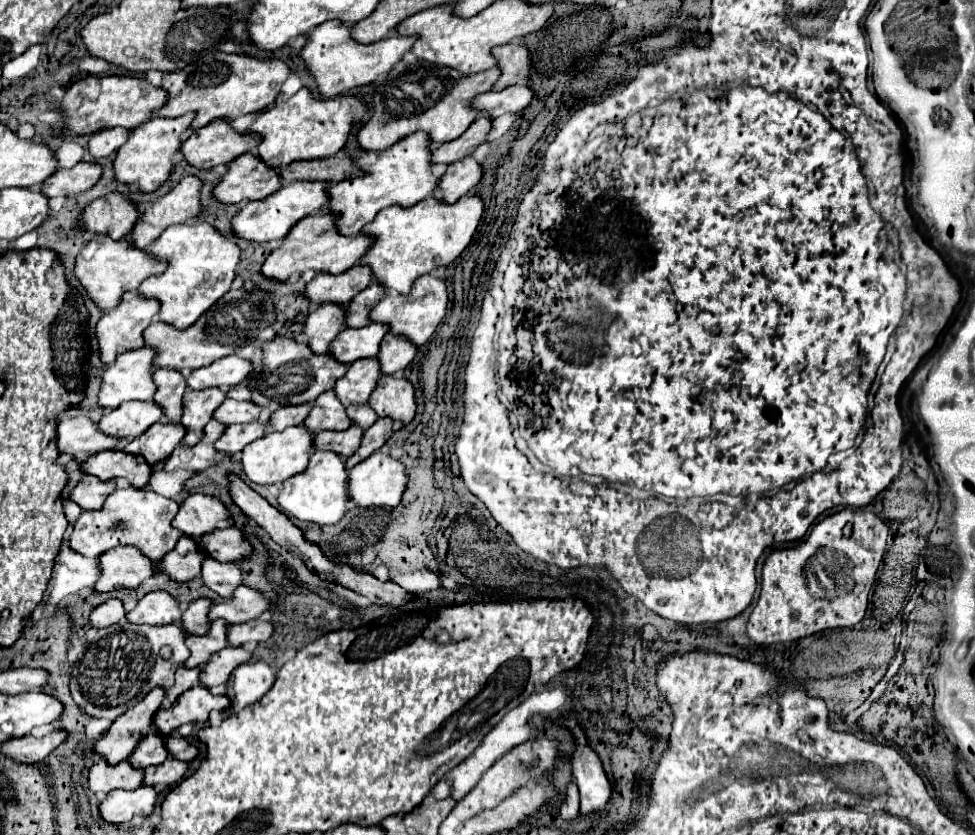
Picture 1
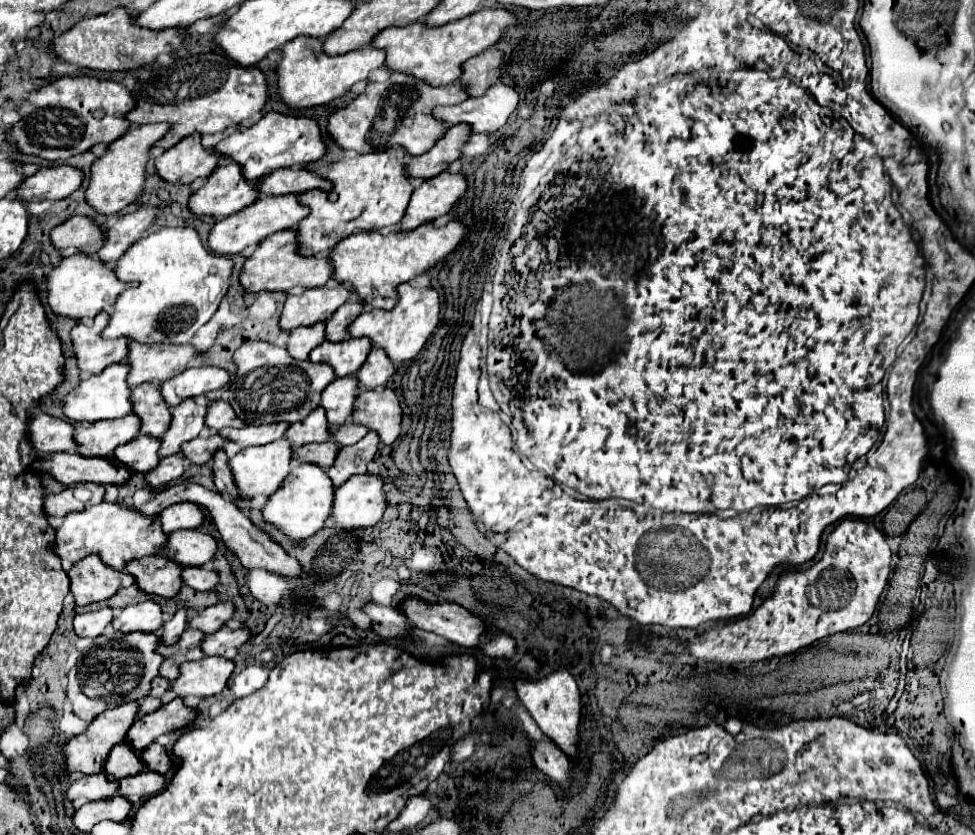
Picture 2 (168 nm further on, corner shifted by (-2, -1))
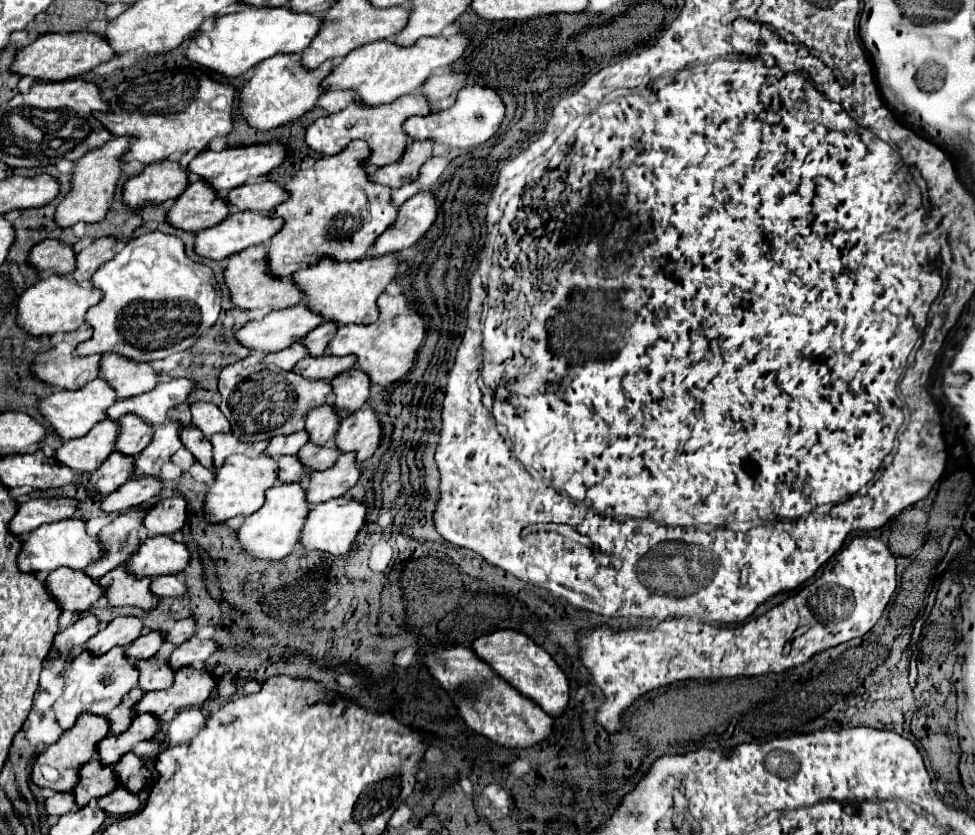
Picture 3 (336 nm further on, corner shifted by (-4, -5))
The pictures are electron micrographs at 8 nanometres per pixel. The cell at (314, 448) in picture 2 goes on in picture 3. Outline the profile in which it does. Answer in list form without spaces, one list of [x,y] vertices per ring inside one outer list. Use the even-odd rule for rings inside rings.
[[[292,455],[278,457],[278,481],[280,483],[294,483],[296,479],[302,481],[304,473],[306,473],[306,469],[296,457],[292,457]]]

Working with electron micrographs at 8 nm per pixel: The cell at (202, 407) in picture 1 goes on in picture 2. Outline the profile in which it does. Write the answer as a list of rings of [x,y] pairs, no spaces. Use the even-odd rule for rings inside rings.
[[[184,399],[178,407],[172,407],[172,425],[162,437],[160,445],[160,457],[168,457],[180,451],[182,443],[188,443],[190,439],[198,437],[200,431],[206,427],[204,417],[206,417],[208,407],[198,405],[196,399]]]

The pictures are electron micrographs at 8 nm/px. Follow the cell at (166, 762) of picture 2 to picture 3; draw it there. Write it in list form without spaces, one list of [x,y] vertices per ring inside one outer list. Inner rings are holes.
[[[132,753],[124,755],[124,759],[120,759],[120,761],[114,765],[114,771],[116,771],[118,783],[120,783],[126,791],[134,791],[134,793],[138,793],[140,789],[144,789],[144,785],[146,785],[148,779],[150,779],[150,771],[148,771],[146,763],[144,763],[140,757],[132,755]]]

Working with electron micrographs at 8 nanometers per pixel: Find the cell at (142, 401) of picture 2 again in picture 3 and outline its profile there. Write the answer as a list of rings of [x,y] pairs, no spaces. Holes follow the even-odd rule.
[[[124,415],[120,421],[120,431],[116,435],[114,451],[120,451],[122,455],[138,455],[150,441],[150,425],[146,425],[142,419],[136,415]]]

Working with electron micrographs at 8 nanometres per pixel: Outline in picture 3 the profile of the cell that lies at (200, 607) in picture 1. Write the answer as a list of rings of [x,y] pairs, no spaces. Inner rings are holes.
[[[150,631],[148,635],[142,635],[140,639],[136,639],[134,643],[130,643],[126,649],[128,649],[128,657],[130,659],[150,659],[162,645],[162,633],[158,631]]]

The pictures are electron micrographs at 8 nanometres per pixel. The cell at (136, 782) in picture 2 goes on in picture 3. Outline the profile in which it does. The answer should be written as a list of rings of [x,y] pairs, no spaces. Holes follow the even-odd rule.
[[[116,787],[116,791],[98,799],[98,807],[106,813],[106,819],[108,819],[108,817],[134,815],[136,811],[140,811],[142,803],[140,803],[138,795],[126,791],[124,787]]]

